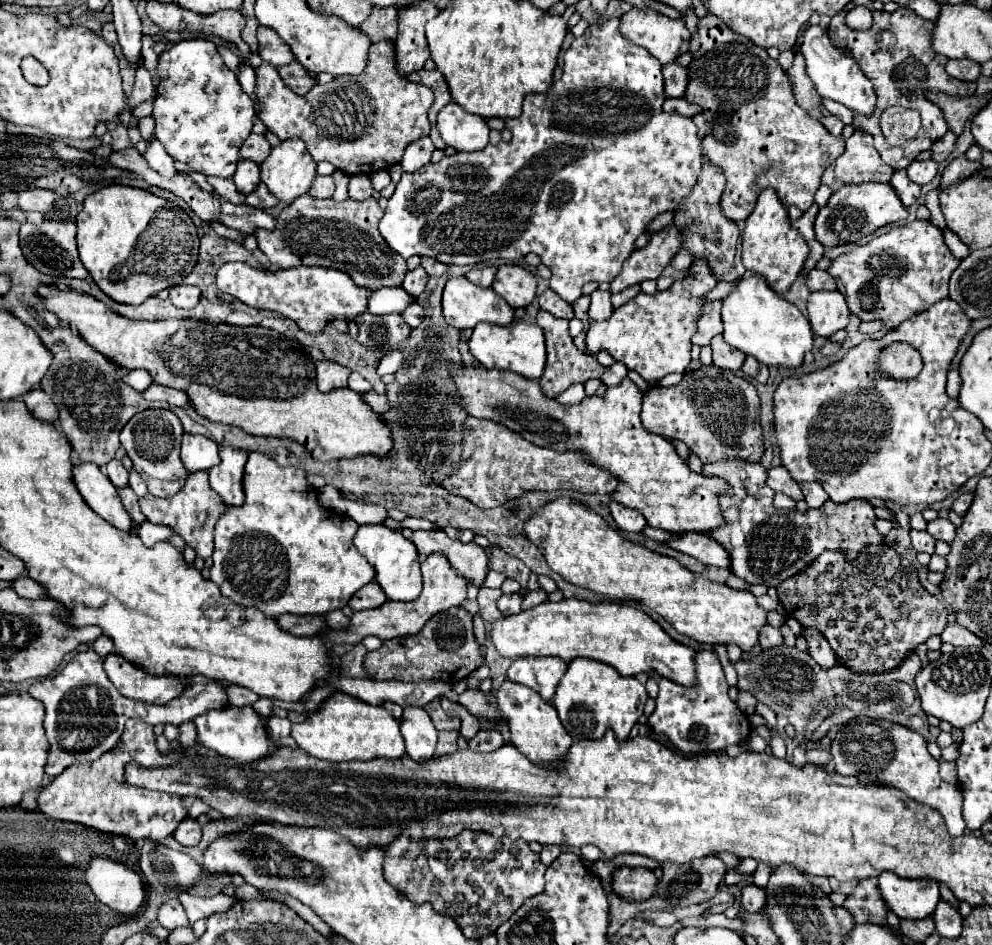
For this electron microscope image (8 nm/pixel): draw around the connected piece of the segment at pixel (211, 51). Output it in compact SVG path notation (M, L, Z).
M194 38L174 44L170 50L164 50L160 54L158 74L160 74L160 86L152 114L156 118L156 138L162 142L166 152L174 160L188 164L192 170L204 176L222 176L222 178L234 176L236 164L240 160L238 156L240 146L252 130L252 120L256 112L248 94L244 94L244 90L240 88L236 74L226 68L218 52L218 46L212 40L204 38Z

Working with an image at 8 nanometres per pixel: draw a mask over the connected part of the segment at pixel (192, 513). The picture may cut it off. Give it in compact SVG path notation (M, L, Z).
M200 470L200 472L188 474L184 488L170 498L156 498L152 494L142 496L140 498L140 510L150 522L162 522L162 524L174 528L174 532L180 534L186 540L186 544L196 550L198 556L208 558L208 556L212 556L212 550L214 550L214 524L224 514L226 504L210 488L208 472Z

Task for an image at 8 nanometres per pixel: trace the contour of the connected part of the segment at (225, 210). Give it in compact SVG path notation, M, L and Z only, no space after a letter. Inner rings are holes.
M222 200L222 220L224 226L246 232L246 234L254 234L256 228L266 228L272 230L274 228L274 218L268 216L262 208L254 208L244 204L230 204L228 200Z

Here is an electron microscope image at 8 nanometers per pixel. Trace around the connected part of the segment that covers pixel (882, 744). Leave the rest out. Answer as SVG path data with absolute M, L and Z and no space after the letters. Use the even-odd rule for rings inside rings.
M860 716L854 718L854 726L842 728L836 738L832 740L830 754L834 760L834 770L842 776L856 776L856 778L876 778L878 784L894 786L902 790L908 798L926 804L938 810L944 820L950 836L962 836L966 832L962 810L962 792L956 784L948 784L938 774L938 760L930 756L926 750L926 740L900 724L880 718Z

